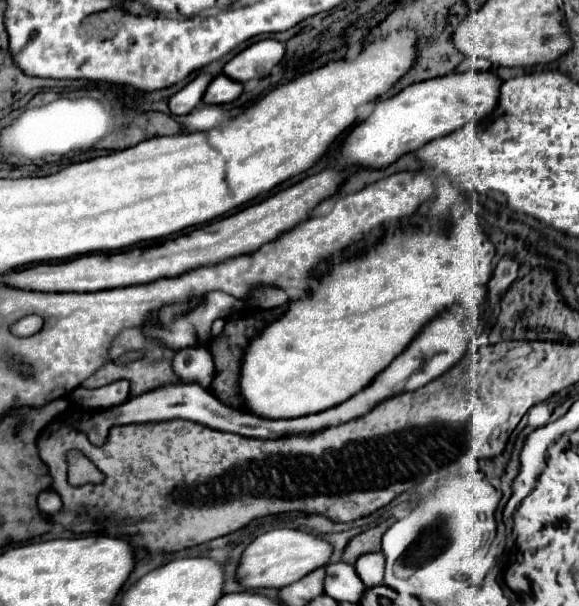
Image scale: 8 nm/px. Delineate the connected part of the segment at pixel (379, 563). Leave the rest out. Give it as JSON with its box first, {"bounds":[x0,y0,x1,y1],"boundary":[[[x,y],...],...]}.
{"bounds":[355,552,385,588],"boundary":[[[377,552],[377,554],[363,554],[355,562],[355,570],[357,570],[359,578],[363,580],[363,584],[367,588],[383,584],[383,568],[385,568],[385,558],[383,558],[381,552]]]}

